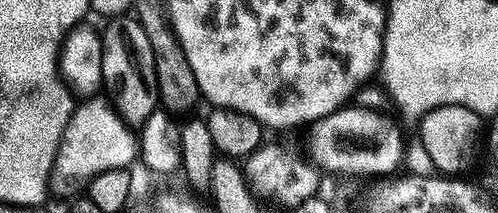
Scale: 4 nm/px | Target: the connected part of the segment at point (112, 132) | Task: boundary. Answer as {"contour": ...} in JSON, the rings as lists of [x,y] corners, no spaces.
{"contour":[[[88,97],[72,112],[64,130],[60,149],[52,166],[50,191],[55,195],[72,197],[79,189],[87,188],[88,182],[106,169],[131,168],[138,159],[138,139],[133,128],[125,123],[116,108],[104,97]]]}

